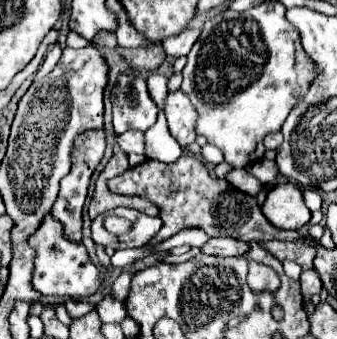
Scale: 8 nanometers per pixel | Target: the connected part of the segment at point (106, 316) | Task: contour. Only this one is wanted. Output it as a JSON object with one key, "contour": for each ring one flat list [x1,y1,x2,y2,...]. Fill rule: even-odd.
{"contour":[[105,296,99,304,97,304,97,314,101,322,121,322,127,314,125,314,125,304,115,300,113,296]]}

